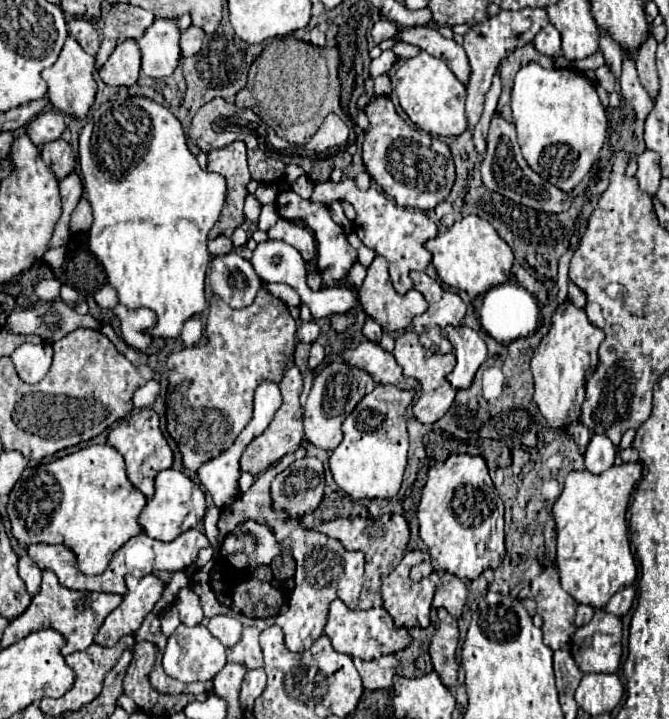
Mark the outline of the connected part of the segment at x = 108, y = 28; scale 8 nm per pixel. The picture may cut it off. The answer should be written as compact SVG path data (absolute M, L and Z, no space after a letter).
M113 4L111 12L105 18L105 28L103 28L103 42L97 52L97 68L101 68L107 60L107 56L113 52L113 48L129 38L139 40L145 30L153 24L155 16L153 12L133 6L133 4Z

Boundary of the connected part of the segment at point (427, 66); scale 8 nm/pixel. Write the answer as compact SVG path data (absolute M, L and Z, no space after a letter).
M421 52L415 58L407 58L397 64L393 72L395 92L399 96L401 108L419 126L423 132L431 136L459 136L467 128L465 120L465 86L457 80L457 76L449 70L445 62L433 58L427 52Z

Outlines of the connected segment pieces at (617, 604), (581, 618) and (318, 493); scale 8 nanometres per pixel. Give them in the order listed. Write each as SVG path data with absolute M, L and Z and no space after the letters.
M625 588L625 590L617 592L617 594L607 602L607 606L605 606L603 610L621 618L621 616L625 616L625 614L631 610L633 600L635 600L635 590L633 590L633 588Z
M579 604L579 608L577 608L577 618L575 618L575 624L577 624L577 626L583 626L585 622L589 622L589 618L593 618L593 614L595 614L595 608L593 608L593 606Z
M305 456L301 460L295 460L281 474L275 476L271 484L271 498L275 508L287 510L291 516L303 516L319 506L323 498L323 490L325 490L325 470L321 460L313 456Z

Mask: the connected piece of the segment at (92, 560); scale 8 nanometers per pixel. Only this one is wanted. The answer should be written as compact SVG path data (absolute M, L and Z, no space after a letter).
M93 444L47 464L29 466L13 486L7 502L7 518L13 536L23 548L29 542L69 546L83 574L101 574L113 554L133 536L141 534L139 514L147 498L127 478L125 458L109 444Z

